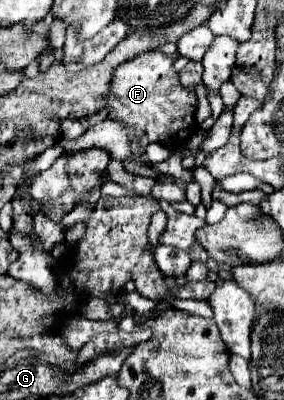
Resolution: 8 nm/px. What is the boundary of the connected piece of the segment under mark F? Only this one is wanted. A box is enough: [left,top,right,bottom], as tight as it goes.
[97,50,197,154]

